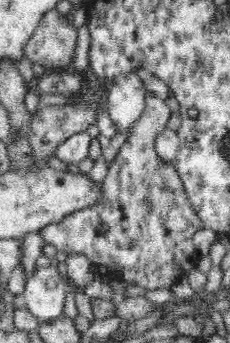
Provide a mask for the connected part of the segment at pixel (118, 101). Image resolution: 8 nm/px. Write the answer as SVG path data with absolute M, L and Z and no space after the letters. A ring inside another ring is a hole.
M135 72L116 78L114 85L108 89L106 106L110 118L118 128L118 133L111 139L109 147L102 150L103 159L108 164L113 163L118 147L128 139L129 131L143 113L148 94L143 80Z

